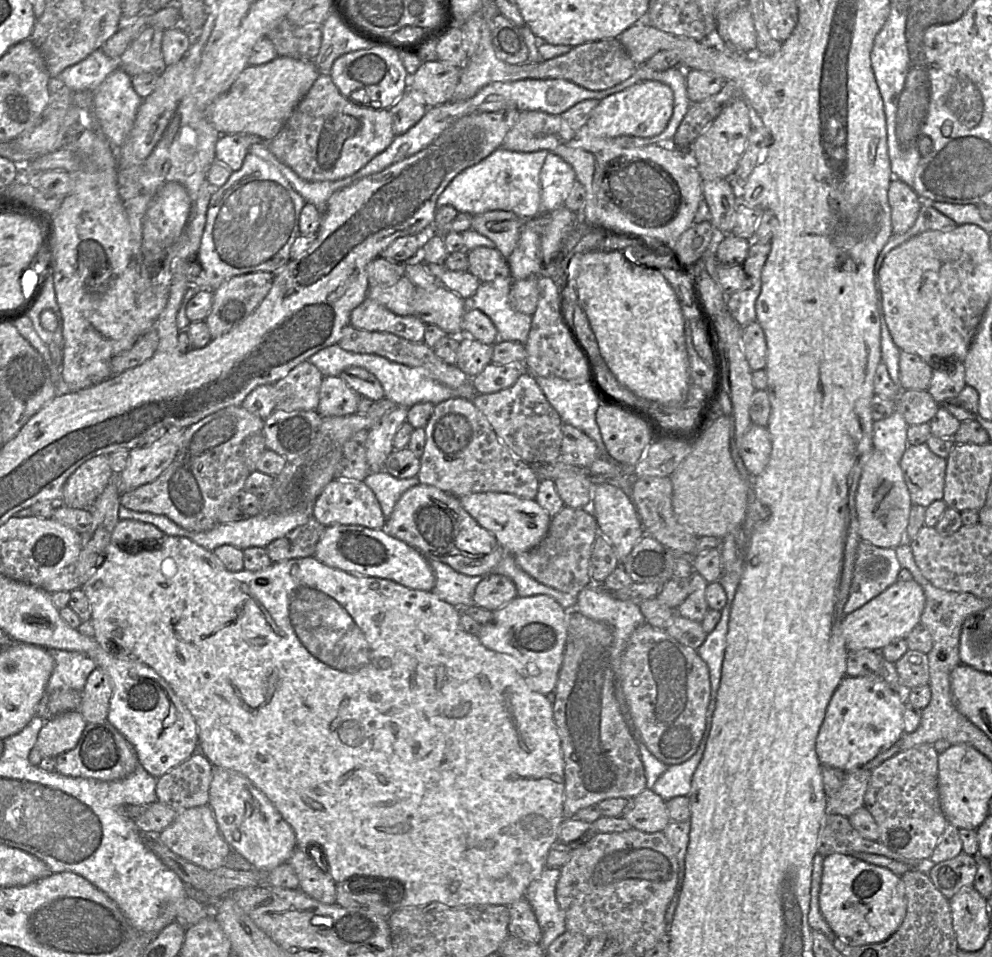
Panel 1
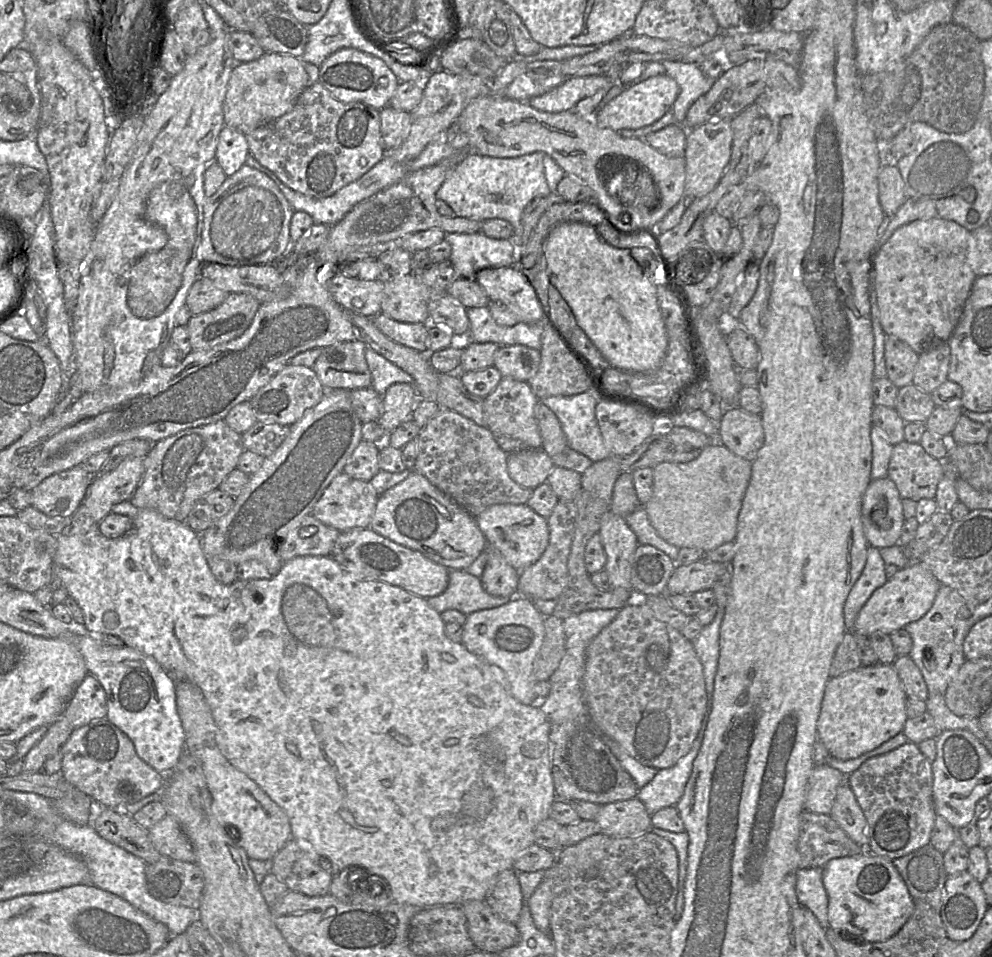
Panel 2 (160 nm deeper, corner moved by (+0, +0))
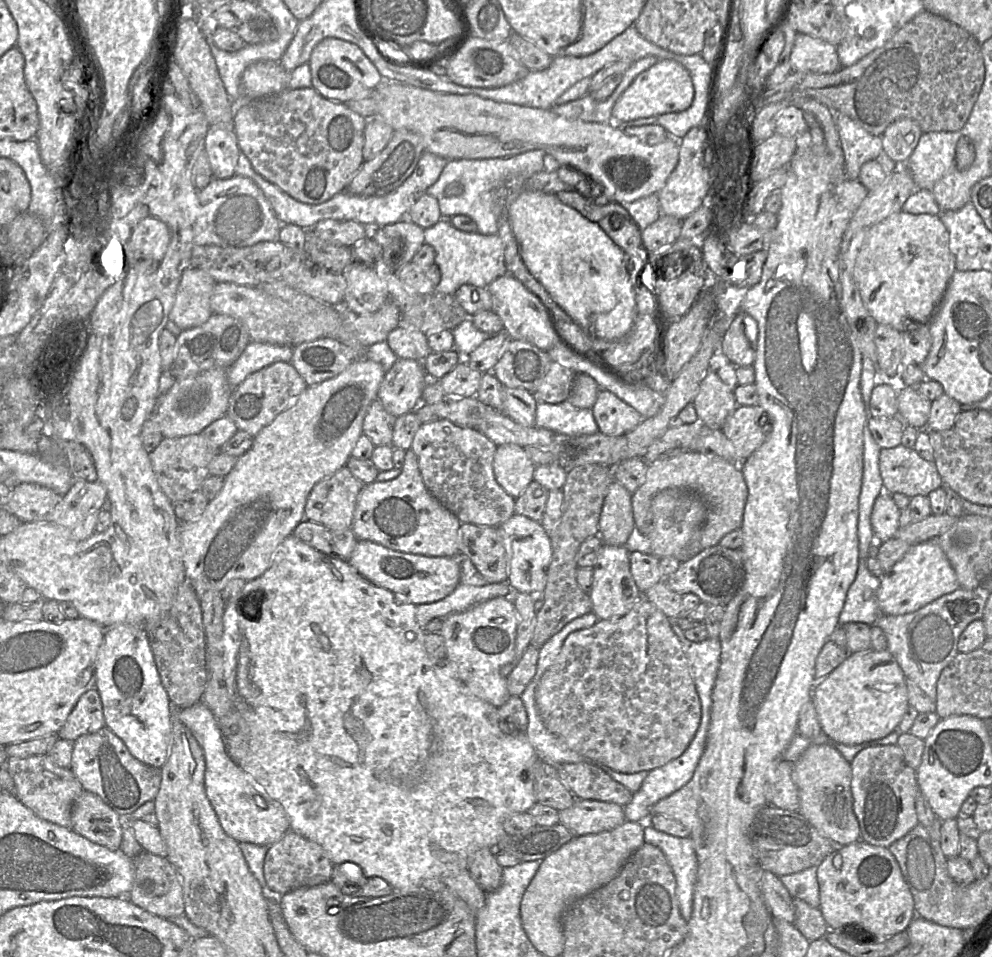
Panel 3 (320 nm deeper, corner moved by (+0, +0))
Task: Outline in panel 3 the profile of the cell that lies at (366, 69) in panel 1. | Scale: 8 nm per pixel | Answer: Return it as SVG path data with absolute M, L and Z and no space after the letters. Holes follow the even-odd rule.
M333 37L324 38L313 49L308 61L312 87L323 97L334 102L346 103L370 94L383 81L383 77L356 44Z

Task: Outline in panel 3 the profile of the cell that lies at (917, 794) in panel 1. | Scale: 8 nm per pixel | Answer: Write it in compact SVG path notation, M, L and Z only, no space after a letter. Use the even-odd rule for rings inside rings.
M897 744L866 748L854 757L850 766L853 811L860 826L861 839L888 848L919 823L915 808L915 798L920 790L917 770L906 763Z

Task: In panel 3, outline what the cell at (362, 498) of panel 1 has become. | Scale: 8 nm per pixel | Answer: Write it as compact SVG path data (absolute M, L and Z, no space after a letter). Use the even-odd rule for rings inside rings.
M347 466L342 467L312 488L304 520L335 530L351 529L357 497L363 487Z

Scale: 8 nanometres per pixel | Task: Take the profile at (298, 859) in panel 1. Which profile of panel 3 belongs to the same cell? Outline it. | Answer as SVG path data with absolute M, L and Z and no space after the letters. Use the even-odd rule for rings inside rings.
M289 829L281 839L268 847L264 860L264 877L267 893L282 896L292 890L313 887L330 881L333 864L324 849Z

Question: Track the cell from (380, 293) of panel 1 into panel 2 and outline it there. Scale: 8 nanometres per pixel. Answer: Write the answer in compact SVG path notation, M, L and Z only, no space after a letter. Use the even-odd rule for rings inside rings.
M336 272L327 288L334 300L347 312L373 318L381 313L384 279L359 280Z

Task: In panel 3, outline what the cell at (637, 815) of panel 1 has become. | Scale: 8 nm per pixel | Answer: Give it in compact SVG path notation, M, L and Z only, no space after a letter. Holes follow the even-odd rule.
M576 799L569 808L559 810L559 824L564 825L574 836L595 834L611 830L626 821L621 805L598 800Z

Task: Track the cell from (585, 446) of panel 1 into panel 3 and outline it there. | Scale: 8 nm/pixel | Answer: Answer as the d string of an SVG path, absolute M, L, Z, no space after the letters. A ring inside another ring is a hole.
M504 387L504 413L515 422L527 426L536 426L535 413L537 400L524 388Z

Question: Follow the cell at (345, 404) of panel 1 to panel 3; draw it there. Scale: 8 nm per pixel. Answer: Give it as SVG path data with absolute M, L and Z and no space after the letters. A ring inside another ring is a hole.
M376 399L368 408L363 421L363 434L374 446L392 446L393 429L396 417L389 414Z

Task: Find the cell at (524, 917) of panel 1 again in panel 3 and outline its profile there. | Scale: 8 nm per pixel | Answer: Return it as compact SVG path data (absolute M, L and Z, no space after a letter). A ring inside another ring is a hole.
M481 848L471 854L467 870L486 893L496 890L501 884L503 867L497 863L494 851L490 848Z

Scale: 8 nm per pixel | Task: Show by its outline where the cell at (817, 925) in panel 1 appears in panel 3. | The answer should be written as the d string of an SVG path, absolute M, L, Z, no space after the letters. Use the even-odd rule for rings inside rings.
M810 867L798 873L783 875L780 880L793 899L797 898L813 908L819 908L820 895L817 867Z

